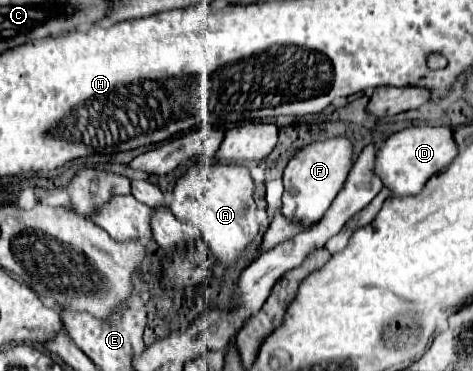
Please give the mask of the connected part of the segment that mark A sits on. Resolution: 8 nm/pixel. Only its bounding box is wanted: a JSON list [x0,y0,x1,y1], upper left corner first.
[169,162,259,276]

